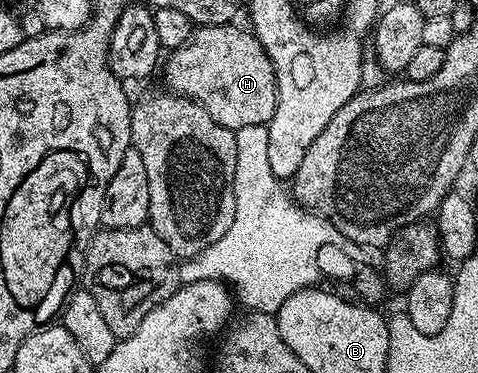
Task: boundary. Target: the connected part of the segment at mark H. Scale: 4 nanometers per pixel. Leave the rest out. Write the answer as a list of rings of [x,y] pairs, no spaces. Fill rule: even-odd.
[[[235,23],[206,24],[197,27],[191,38],[182,46],[171,49],[167,53],[168,65],[164,68],[164,76],[168,79],[167,87],[177,96],[198,102],[222,126],[233,130],[242,126],[258,126],[267,124],[276,109],[276,75],[274,66],[266,54],[266,50],[258,42],[256,33],[247,27],[236,28]]]

